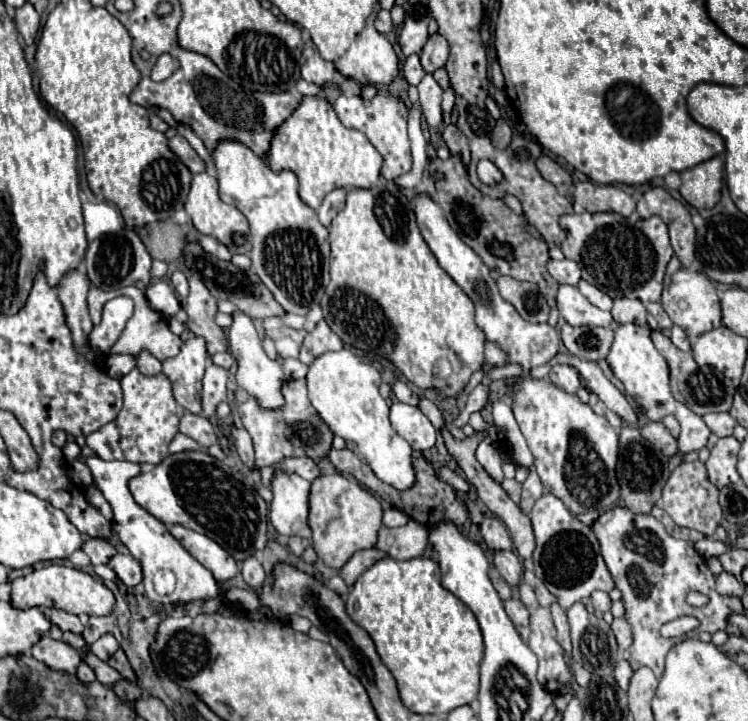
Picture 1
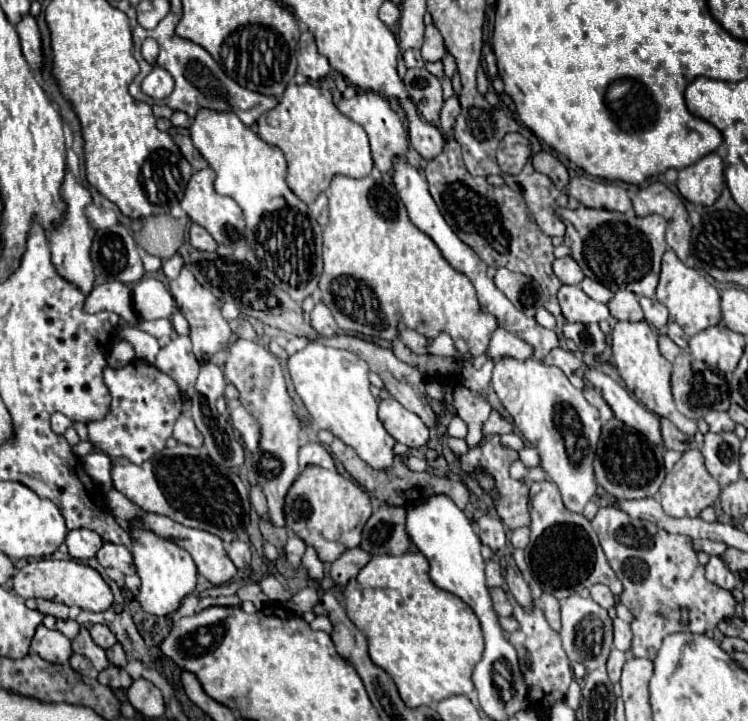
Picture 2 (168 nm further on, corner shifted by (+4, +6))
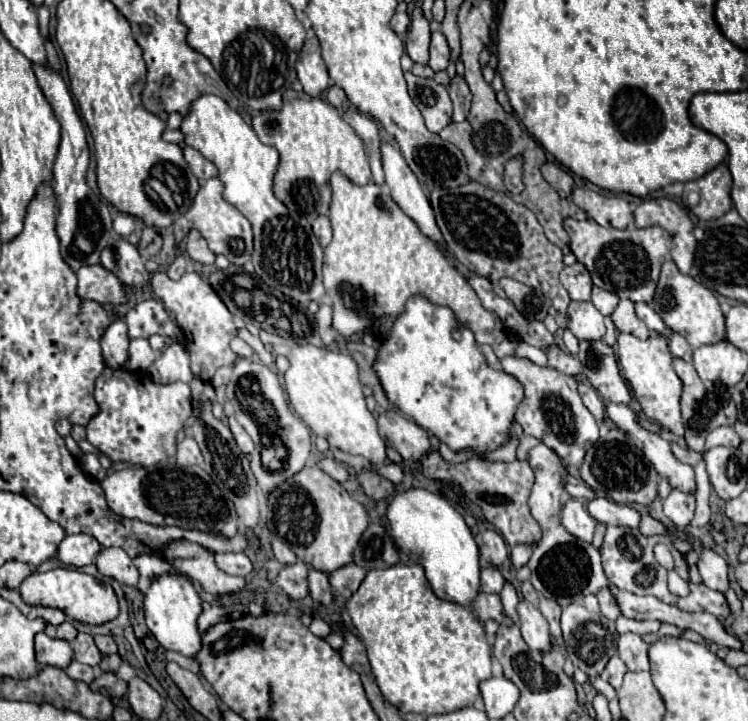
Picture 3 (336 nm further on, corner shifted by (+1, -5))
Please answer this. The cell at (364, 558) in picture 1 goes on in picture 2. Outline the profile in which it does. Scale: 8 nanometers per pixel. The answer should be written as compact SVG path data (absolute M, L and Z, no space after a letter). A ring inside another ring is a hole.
M351 548L347 552L343 552L333 564L331 564L331 578L335 584L345 586L353 576L357 576L357 572L371 560L371 556L367 552L363 552L361 548Z

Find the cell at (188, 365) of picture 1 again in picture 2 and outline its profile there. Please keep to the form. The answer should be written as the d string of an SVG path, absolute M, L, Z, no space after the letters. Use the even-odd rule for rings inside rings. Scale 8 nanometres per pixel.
M173 336L171 342L159 350L155 366L171 376L185 396L193 396L199 362L191 352L189 336Z

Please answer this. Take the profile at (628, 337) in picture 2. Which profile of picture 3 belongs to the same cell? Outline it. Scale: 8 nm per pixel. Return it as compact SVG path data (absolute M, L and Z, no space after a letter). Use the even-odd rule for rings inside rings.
M620 333L618 335L618 361L620 361L622 377L630 383L632 393L638 399L646 417L670 429L678 437L684 437L684 425L680 417L682 383L672 369L672 355L668 351L666 339L658 333L652 333L646 341L640 341L630 333Z

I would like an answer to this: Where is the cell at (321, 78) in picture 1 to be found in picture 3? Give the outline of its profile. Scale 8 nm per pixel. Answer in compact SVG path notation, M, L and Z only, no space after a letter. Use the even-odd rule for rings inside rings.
M318 49L300 55L300 59L296 61L296 73L304 91L312 97L318 97L322 91L330 87L330 75Z

